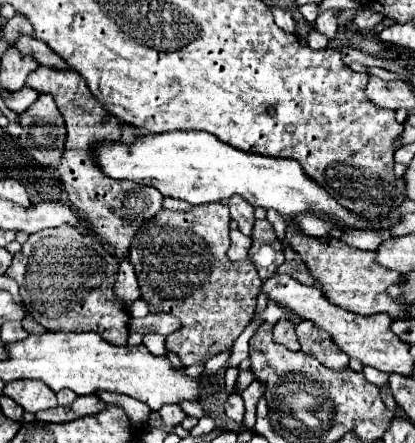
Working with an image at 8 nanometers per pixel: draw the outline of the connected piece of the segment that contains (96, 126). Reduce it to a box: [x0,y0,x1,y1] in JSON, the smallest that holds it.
[26,66,162,260]

